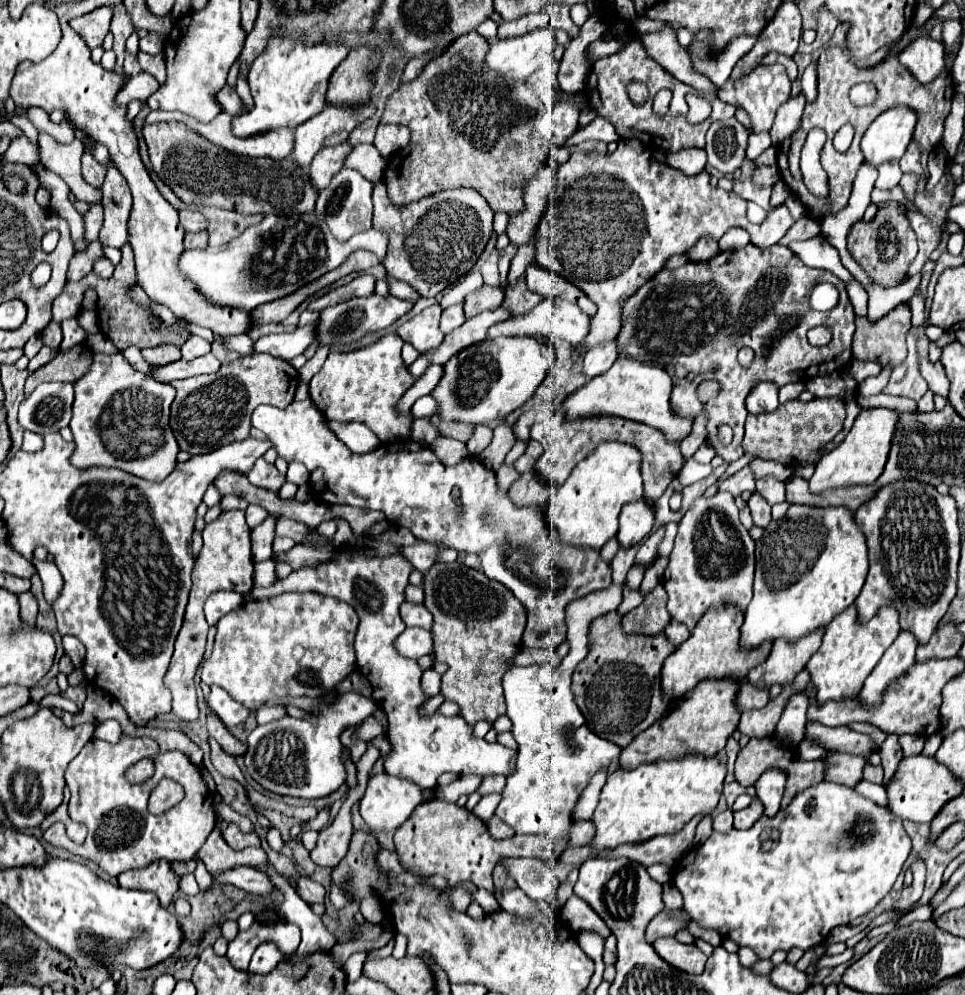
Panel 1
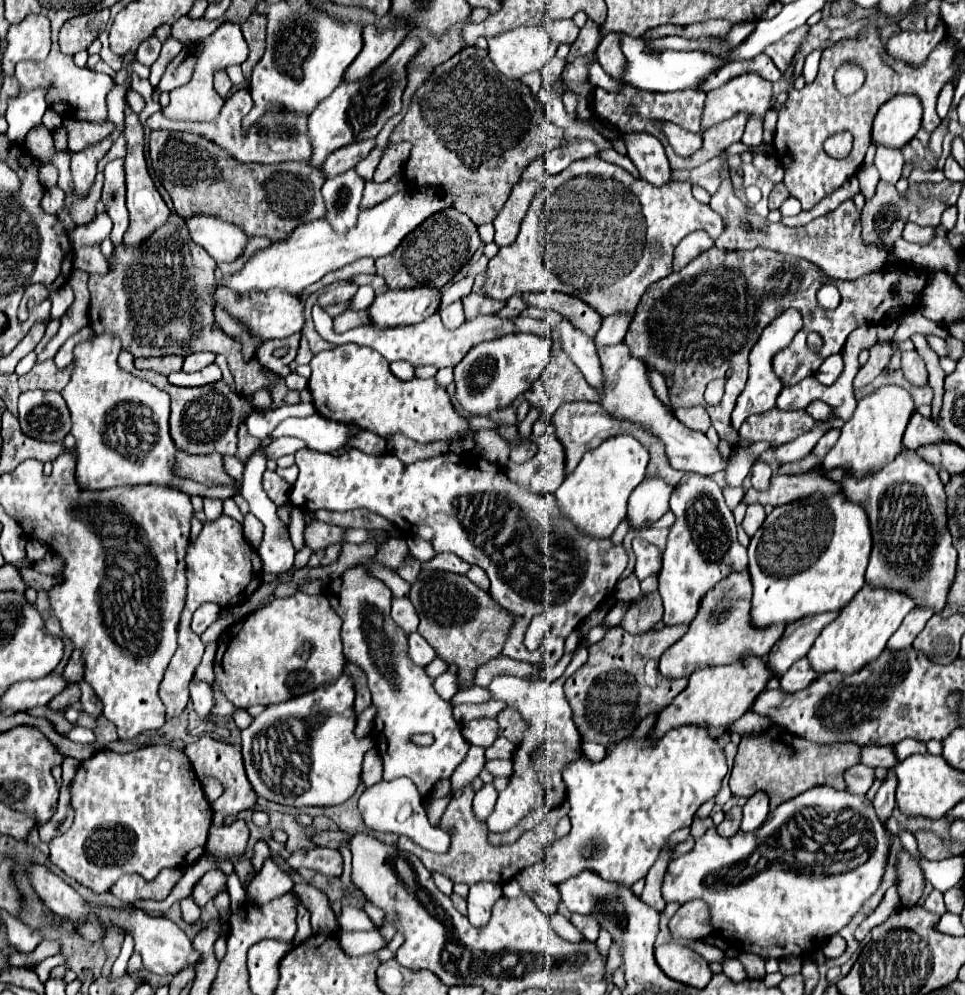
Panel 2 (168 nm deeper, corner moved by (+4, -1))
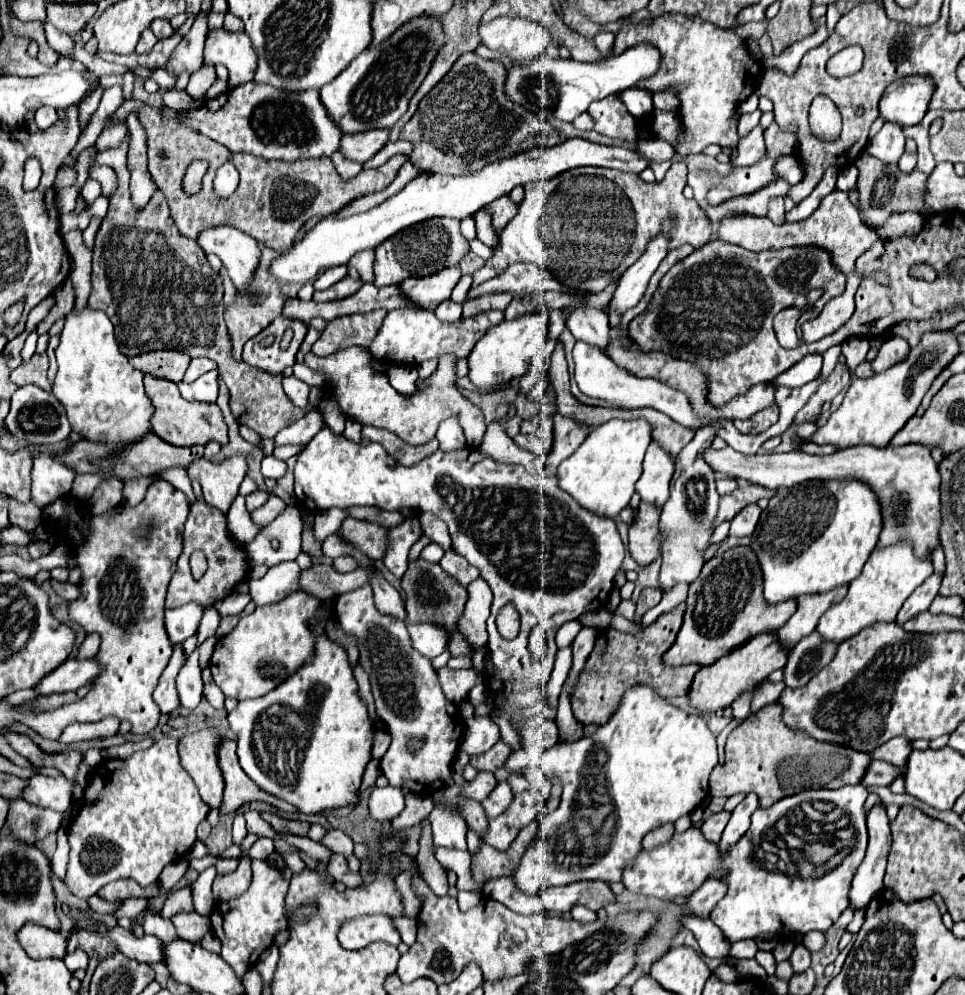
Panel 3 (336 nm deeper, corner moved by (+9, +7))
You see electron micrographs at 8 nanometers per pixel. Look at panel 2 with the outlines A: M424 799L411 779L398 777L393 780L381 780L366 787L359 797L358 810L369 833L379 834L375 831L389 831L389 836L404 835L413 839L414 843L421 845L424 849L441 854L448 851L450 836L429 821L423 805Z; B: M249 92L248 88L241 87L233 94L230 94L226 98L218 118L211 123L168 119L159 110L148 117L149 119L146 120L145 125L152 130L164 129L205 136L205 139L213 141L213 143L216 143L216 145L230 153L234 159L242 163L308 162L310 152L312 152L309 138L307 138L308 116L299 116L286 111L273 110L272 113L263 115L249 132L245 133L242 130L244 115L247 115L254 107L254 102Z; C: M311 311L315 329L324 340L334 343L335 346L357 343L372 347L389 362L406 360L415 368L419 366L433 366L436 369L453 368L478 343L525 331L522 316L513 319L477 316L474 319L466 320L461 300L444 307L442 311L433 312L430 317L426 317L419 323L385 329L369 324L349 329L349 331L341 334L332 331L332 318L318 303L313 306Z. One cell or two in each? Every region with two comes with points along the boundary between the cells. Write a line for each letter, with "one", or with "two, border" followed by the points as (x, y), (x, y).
A: one
B: one
C: two, border (438, 312), (441, 323), (450, 329), (456, 328), (466, 320)

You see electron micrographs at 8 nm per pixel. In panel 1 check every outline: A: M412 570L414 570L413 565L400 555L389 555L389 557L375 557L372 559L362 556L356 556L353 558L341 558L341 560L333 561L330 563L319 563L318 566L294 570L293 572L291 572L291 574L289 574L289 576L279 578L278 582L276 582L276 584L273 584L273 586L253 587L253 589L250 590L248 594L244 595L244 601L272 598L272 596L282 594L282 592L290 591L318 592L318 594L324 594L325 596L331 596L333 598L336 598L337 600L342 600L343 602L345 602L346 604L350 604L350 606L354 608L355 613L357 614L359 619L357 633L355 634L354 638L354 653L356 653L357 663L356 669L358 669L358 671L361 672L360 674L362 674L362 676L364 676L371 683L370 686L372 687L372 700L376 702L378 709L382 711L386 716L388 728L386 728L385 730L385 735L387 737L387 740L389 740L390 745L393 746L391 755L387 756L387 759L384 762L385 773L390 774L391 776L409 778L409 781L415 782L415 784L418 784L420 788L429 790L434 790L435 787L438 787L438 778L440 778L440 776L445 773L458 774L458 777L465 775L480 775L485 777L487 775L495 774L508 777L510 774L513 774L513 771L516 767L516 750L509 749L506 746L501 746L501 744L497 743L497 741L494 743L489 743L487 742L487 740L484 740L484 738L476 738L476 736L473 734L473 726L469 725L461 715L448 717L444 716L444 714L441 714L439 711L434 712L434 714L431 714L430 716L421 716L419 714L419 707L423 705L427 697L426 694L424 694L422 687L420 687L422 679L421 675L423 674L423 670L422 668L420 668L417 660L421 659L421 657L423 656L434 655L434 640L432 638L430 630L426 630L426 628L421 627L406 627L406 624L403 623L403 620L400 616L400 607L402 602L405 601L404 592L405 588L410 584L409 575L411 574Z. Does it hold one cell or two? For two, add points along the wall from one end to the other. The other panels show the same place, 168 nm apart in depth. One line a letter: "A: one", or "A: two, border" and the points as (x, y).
A: two, border (406, 627), (397, 636), (393, 645), (399, 653), (416, 660)

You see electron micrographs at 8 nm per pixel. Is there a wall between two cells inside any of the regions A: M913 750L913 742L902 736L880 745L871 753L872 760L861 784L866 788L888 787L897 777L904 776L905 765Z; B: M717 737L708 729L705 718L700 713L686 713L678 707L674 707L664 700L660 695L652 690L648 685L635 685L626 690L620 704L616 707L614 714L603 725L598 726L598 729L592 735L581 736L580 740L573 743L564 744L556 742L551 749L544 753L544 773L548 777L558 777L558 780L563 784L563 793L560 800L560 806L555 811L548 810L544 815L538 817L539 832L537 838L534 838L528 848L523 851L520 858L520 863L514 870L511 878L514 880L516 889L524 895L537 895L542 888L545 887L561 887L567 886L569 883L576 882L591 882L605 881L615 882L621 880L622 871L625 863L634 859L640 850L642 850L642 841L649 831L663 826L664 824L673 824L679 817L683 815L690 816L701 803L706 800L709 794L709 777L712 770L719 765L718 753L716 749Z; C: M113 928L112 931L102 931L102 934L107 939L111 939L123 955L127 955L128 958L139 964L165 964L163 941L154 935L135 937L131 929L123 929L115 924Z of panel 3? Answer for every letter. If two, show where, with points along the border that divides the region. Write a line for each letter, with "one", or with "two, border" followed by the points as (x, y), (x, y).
A: two, border (872, 759), (883, 760), (904, 768)
B: one
C: one

